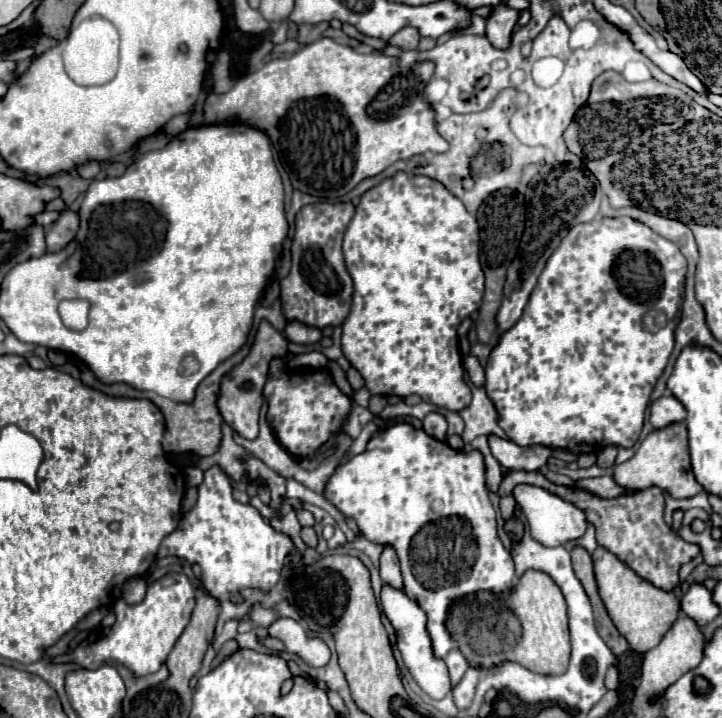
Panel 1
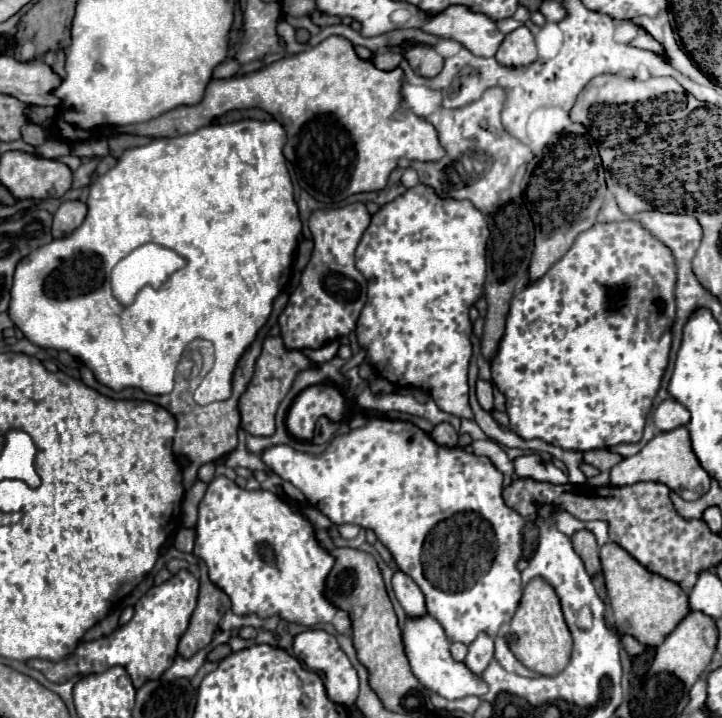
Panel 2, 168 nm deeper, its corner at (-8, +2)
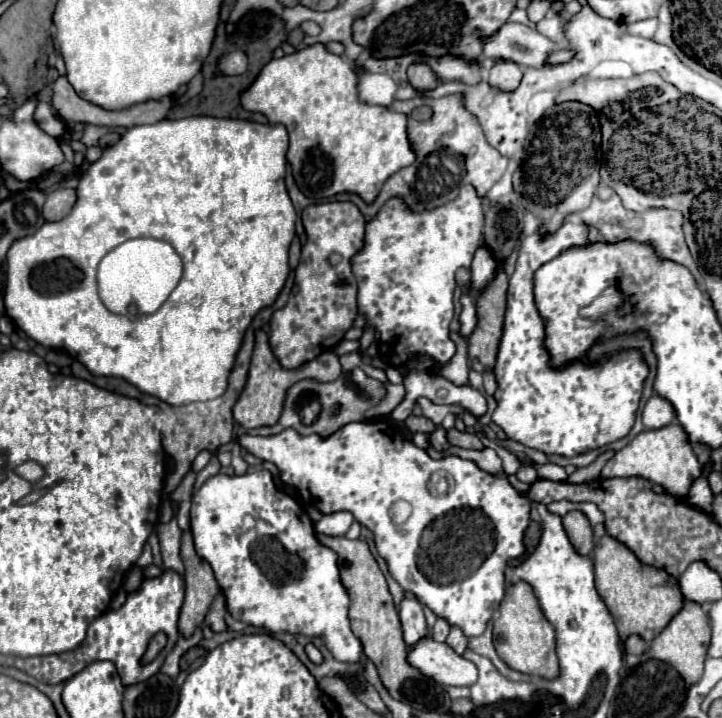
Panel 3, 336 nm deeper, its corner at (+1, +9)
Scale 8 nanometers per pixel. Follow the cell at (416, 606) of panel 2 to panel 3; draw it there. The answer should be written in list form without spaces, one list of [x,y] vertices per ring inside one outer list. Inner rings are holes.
[[[407,596],[407,598],[401,602],[399,618],[401,618],[405,642],[407,642],[409,648],[415,646],[421,638],[429,636],[429,630],[427,630],[427,622],[425,622],[421,604],[419,604],[413,596]]]

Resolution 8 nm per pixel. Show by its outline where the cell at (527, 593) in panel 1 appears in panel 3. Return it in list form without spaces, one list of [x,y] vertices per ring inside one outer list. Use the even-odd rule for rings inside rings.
[[[517,582],[511,588],[507,588],[505,598],[499,606],[499,612],[495,616],[493,644],[495,644],[499,658],[517,672],[523,672],[529,676],[541,676],[545,680],[553,680],[559,676],[553,628],[541,614],[533,588],[527,582]]]

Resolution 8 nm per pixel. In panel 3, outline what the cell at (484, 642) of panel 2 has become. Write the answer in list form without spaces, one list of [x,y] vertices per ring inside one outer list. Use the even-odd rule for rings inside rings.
[[[451,626],[451,632],[449,632],[445,644],[449,644],[457,654],[463,654],[467,650],[469,642],[467,642],[467,636],[457,626]]]

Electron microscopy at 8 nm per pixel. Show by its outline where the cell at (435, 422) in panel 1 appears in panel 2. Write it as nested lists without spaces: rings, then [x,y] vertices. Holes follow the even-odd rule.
[[[438,423],[434,425],[430,437],[438,443],[438,445],[446,445],[446,447],[456,447],[458,445],[458,433],[450,423]]]

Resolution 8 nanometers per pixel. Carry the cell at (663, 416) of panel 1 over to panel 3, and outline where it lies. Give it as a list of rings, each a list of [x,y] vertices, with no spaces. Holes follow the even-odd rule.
[[[653,394],[647,400],[645,410],[643,410],[643,424],[645,424],[645,428],[647,430],[657,430],[657,428],[669,426],[673,420],[675,420],[673,406],[665,398]]]

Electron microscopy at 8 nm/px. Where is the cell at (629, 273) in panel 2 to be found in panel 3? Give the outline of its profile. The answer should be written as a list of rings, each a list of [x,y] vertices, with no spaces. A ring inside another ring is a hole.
[[[565,222],[553,234],[541,236],[535,230],[523,238],[515,272],[509,278],[505,330],[493,370],[497,378],[497,410],[493,412],[493,422],[515,442],[565,458],[585,454],[627,436],[635,424],[643,382],[649,374],[639,350],[627,350],[601,366],[587,366],[583,362],[573,362],[561,370],[549,366],[549,354],[543,346],[545,326],[533,302],[533,272],[537,266],[549,262],[549,258],[561,254],[561,250],[583,246],[585,242],[587,226],[583,222]]]

